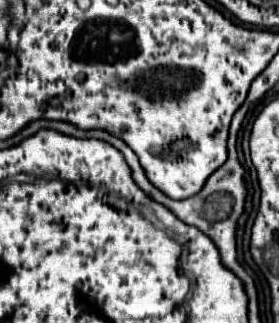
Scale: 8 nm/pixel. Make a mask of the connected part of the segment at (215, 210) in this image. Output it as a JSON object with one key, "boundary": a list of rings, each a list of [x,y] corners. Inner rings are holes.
{"boundary":[[[90,129],[90,131],[86,131],[84,137],[106,139],[106,141],[112,141],[112,145],[116,149],[122,149],[122,153],[126,157],[126,163],[130,165],[130,169],[134,169],[134,179],[138,181],[138,187],[142,187],[146,193],[150,193],[150,197],[154,197],[154,201],[164,203],[168,209],[172,209],[176,213],[176,217],[180,217],[184,223],[194,225],[200,231],[204,231],[208,237],[212,237],[212,241],[218,245],[218,249],[222,253],[224,265],[228,265],[230,269],[234,269],[242,281],[252,281],[252,277],[238,263],[238,253],[236,253],[236,227],[238,227],[240,215],[244,213],[244,203],[246,203],[246,195],[248,195],[246,183],[244,183],[244,167],[238,161],[238,153],[230,153],[228,161],[208,177],[206,185],[202,187],[202,191],[198,195],[192,195],[192,197],[182,199],[182,201],[174,201],[168,195],[164,195],[158,187],[150,185],[150,181],[146,179],[146,173],[144,173],[144,169],[142,169],[142,165],[140,165],[140,161],[136,157],[136,153],[120,137],[108,133],[108,131],[102,131],[102,129]]]}

